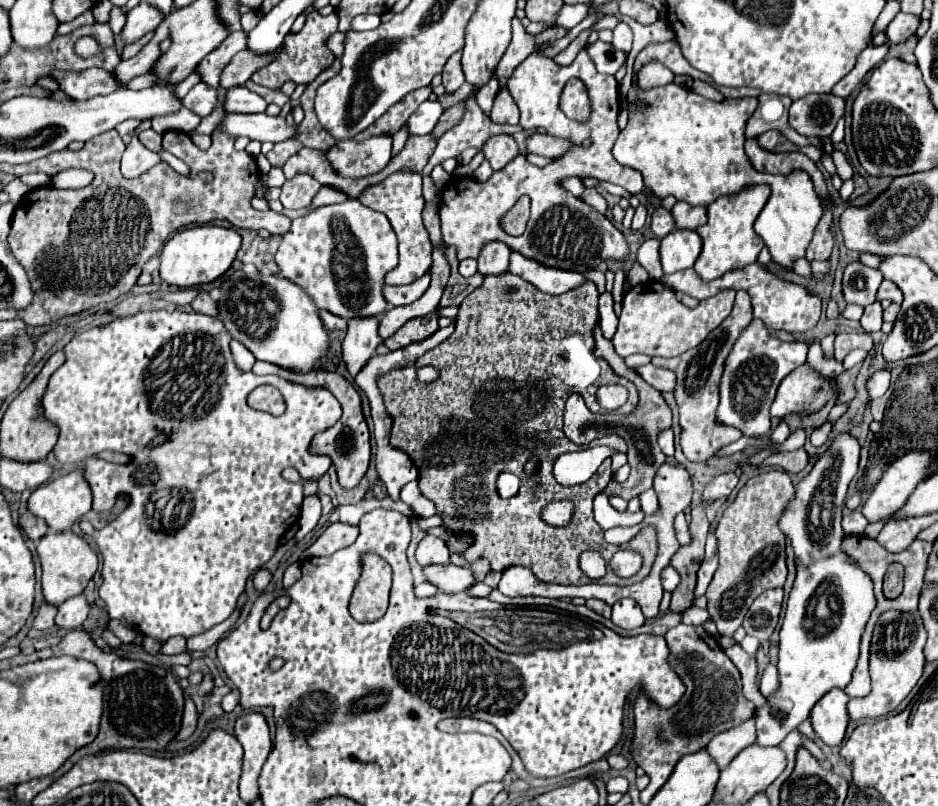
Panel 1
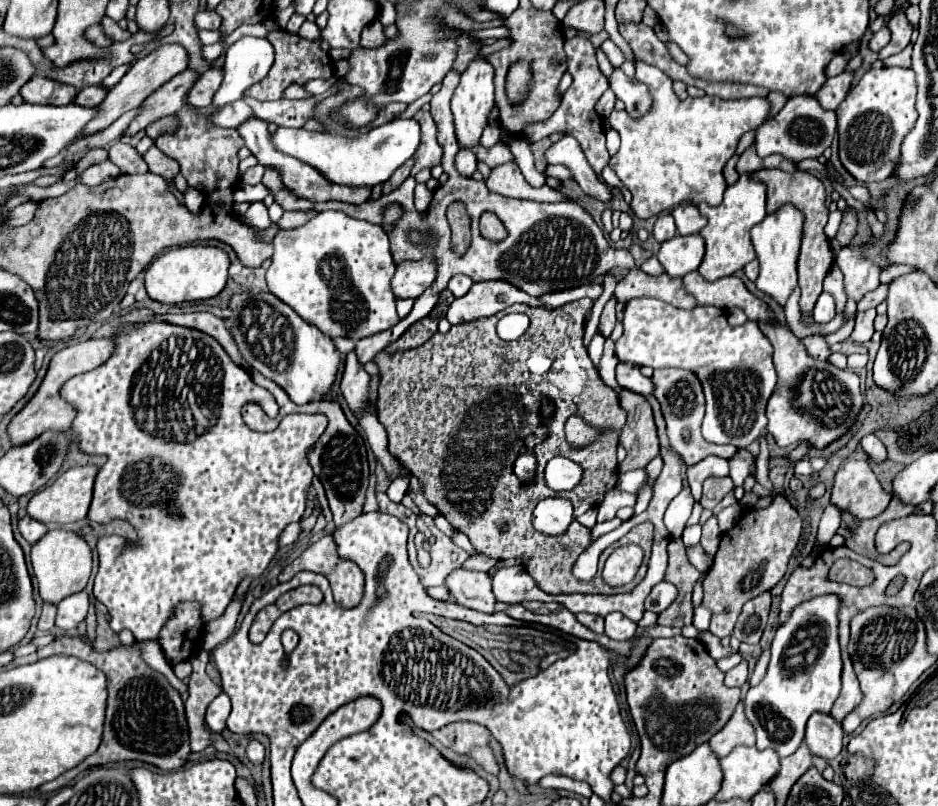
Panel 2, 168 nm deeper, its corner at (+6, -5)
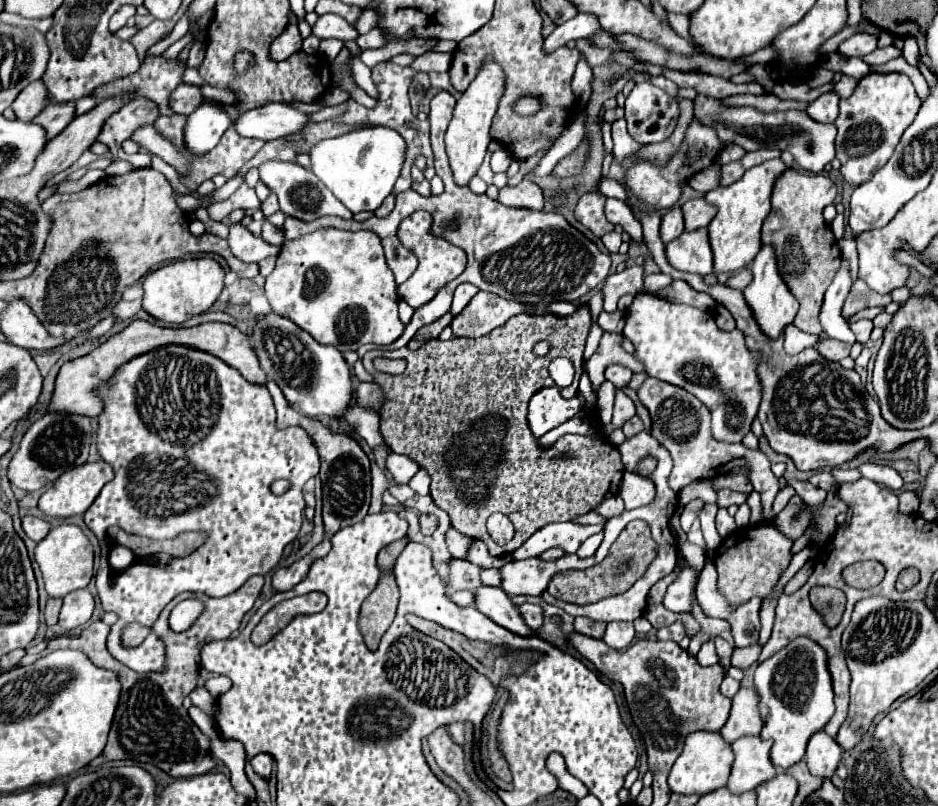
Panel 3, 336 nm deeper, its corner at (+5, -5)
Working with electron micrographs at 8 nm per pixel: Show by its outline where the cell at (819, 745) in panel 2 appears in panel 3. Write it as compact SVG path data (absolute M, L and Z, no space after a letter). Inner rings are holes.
M817 731L807 743L805 763L813 775L831 777L833 771L837 769L841 753L843 749L833 737L829 737L825 731Z

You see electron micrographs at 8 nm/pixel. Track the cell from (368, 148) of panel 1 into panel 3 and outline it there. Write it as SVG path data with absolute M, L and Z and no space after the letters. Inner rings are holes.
M269 159L259 165L259 175L261 175L261 181L279 197L279 205L285 215L291 215L291 217L297 217L303 221L311 221L321 215L339 215L343 219L353 217L353 213L339 199L335 199L335 195L331 191L327 191L327 187L323 183L319 183L319 179L309 169L305 169L297 163Z

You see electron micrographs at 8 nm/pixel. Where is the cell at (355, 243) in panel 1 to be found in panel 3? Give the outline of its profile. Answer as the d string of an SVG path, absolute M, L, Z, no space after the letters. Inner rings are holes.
M317 229L297 239L287 239L277 255L277 265L265 281L265 293L275 313L289 317L323 345L335 345L339 351L355 351L365 343L387 345L403 333L403 323L397 317L395 277L387 267L381 239L373 231L343 231Z

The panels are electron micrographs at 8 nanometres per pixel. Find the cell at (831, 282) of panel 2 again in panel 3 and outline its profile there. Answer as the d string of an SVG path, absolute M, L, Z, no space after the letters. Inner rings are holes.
M869 307L866 308L855 315L851 315L849 319L847 319L847 323L851 325L851 323L855 323L860 319L871 319L873 320L881 311L884 311L884 307Z

